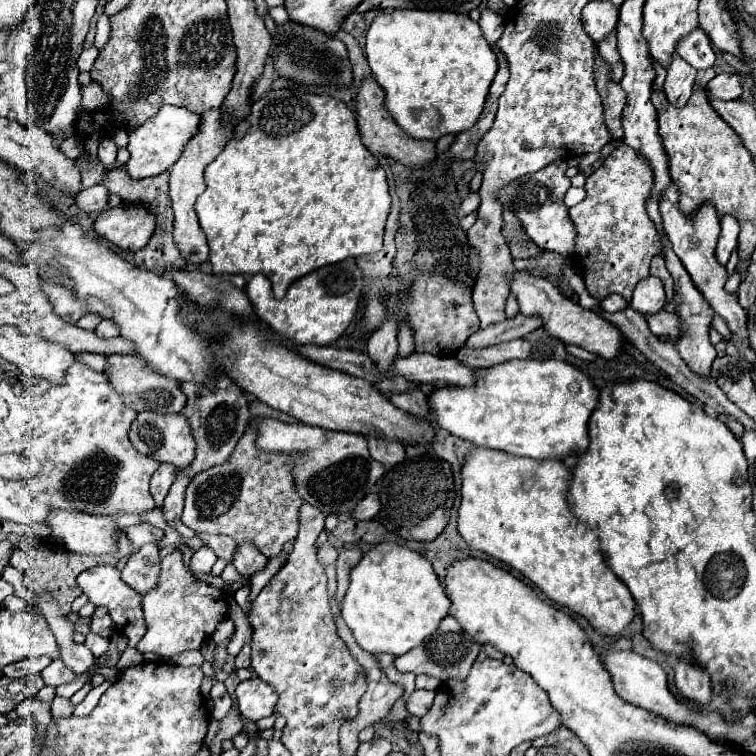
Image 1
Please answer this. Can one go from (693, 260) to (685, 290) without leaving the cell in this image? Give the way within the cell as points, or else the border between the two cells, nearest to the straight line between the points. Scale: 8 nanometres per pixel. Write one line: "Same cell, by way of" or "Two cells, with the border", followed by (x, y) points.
Two cells, with the border (664, 238), (667, 238), (672, 243), (673, 251), (684, 265), (690, 278), (692, 278), (694, 286), (704, 296), (710, 308), (712, 308), (714, 314)

